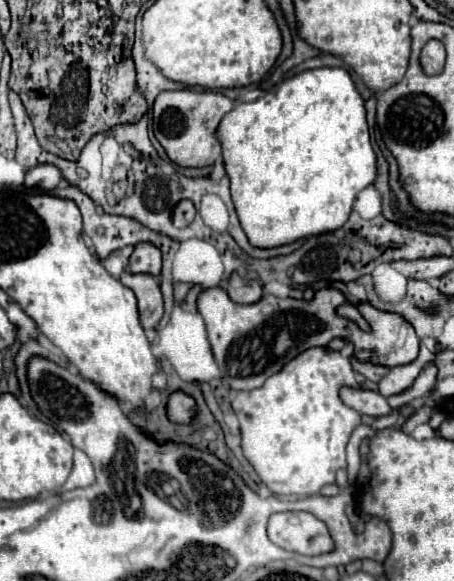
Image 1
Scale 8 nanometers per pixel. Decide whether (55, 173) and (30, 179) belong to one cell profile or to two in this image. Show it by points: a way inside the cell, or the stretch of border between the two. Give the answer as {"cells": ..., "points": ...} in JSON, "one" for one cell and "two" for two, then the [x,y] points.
{"cells":"one","points":[[34,176]]}

